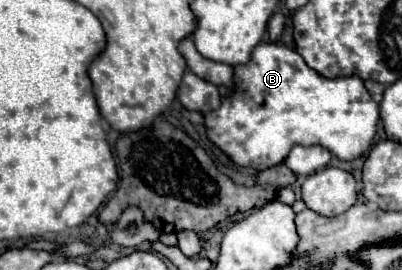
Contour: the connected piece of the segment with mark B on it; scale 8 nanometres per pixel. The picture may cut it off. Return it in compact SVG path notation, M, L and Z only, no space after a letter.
M260 43L246 65L234 67L234 91L230 97L222 97L216 111L202 113L208 139L228 155L238 167L250 167L254 171L264 171L280 165L294 145L322 145L338 159L350 161L366 153L372 145L378 105L372 101L360 77L320 77L314 69L308 69L304 59L284 45Z

